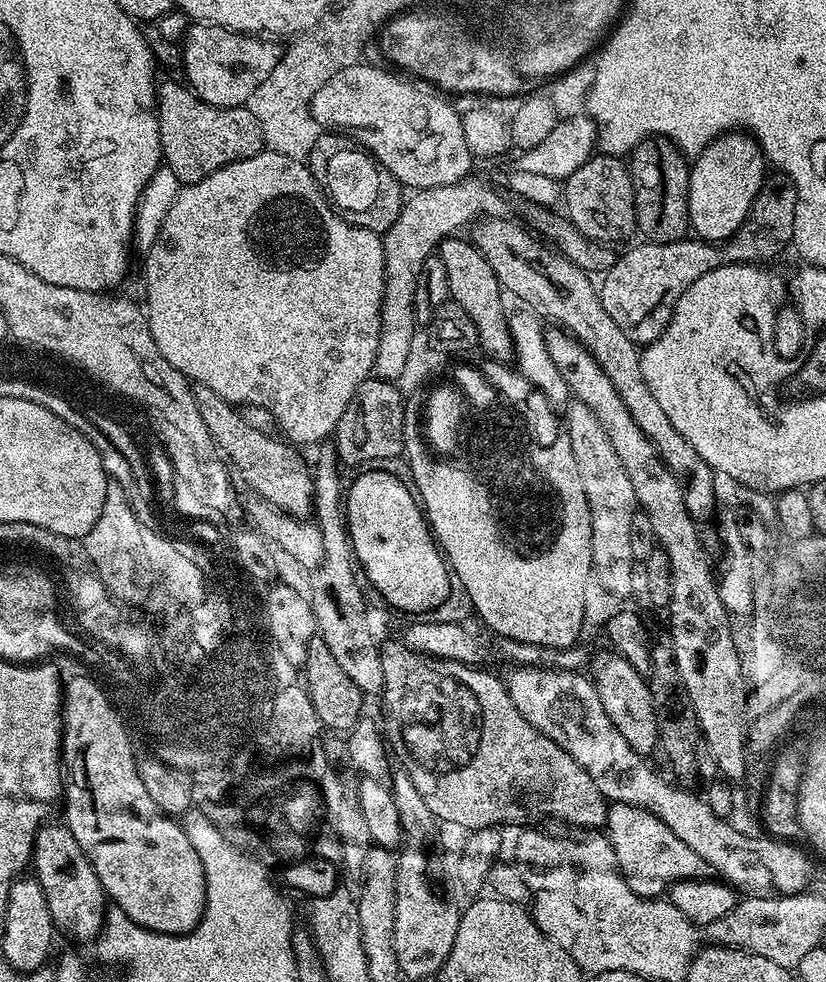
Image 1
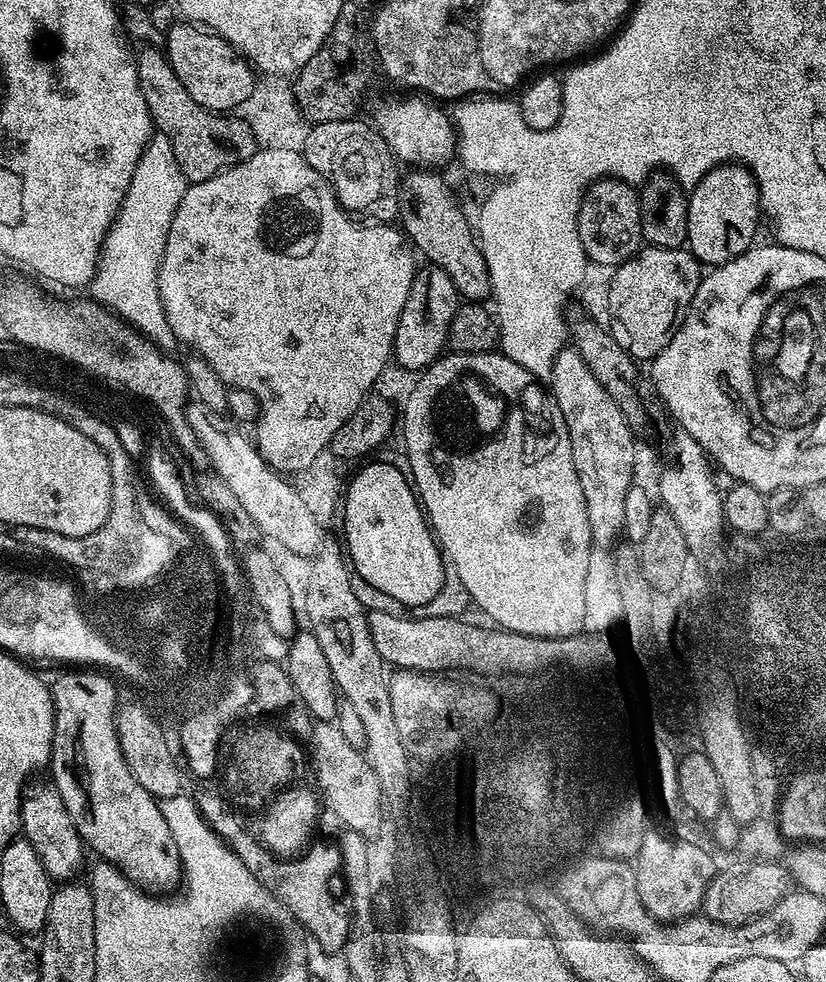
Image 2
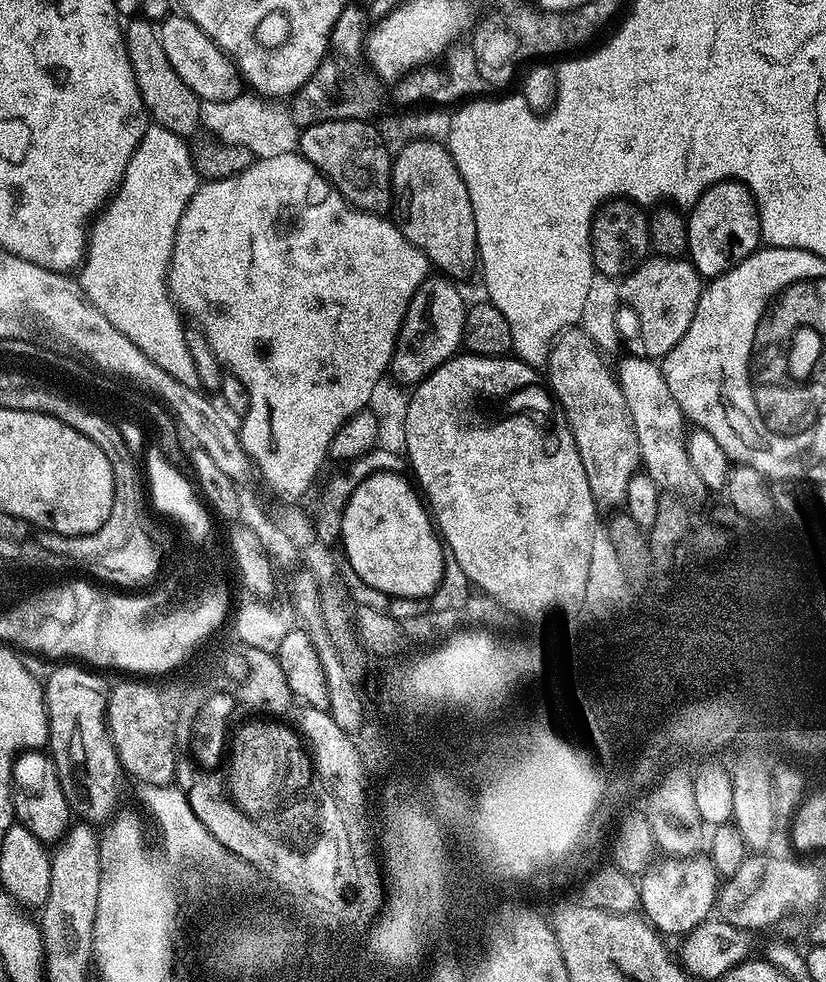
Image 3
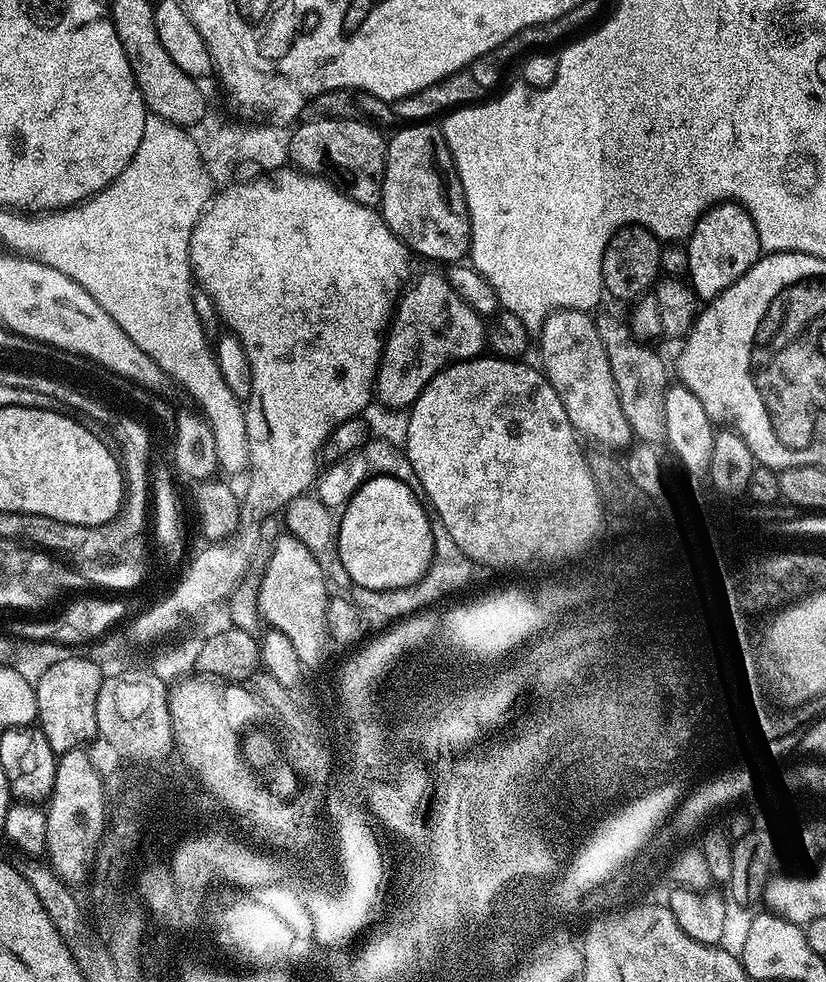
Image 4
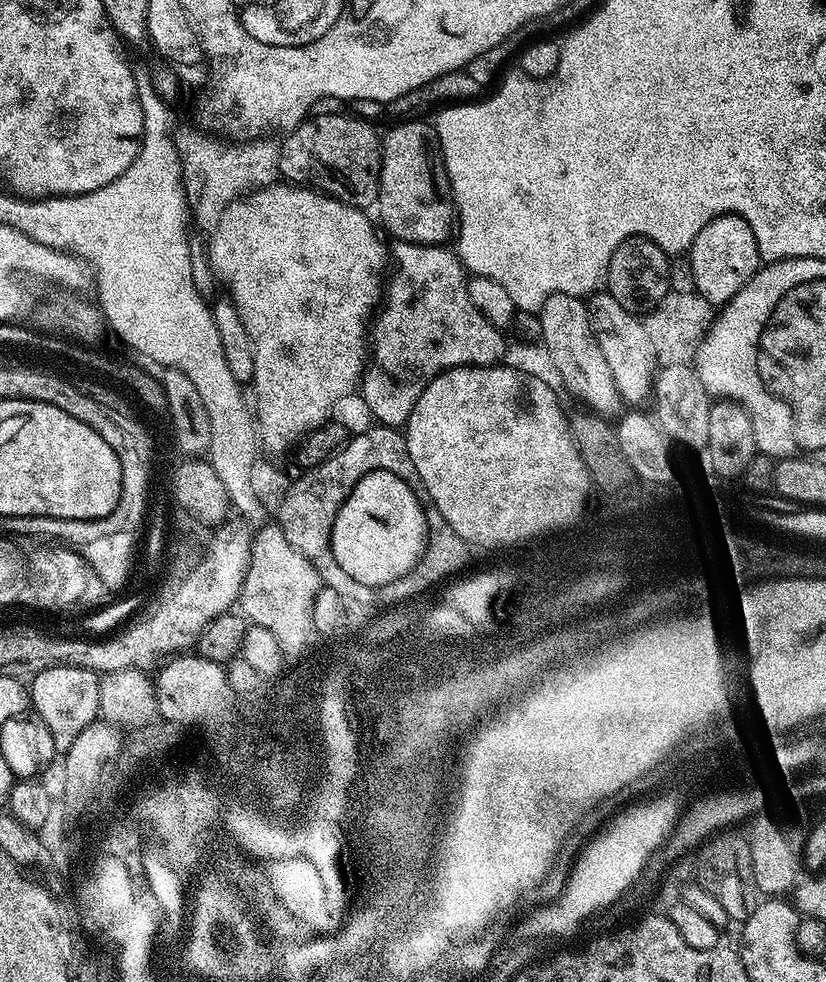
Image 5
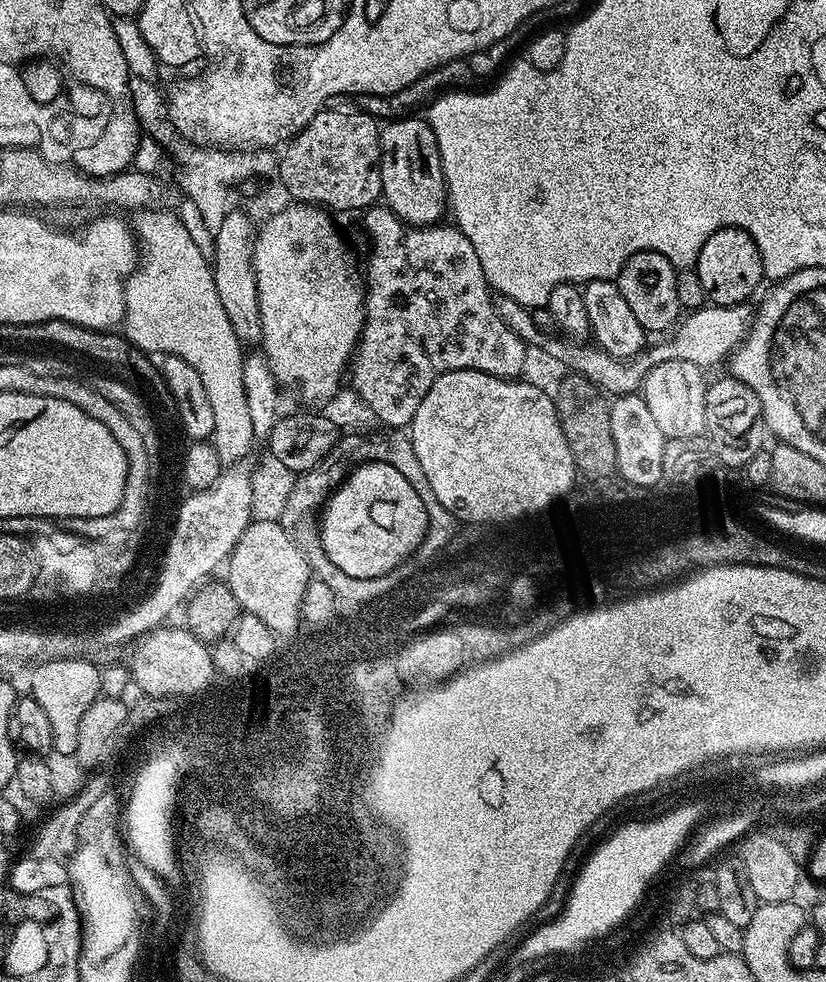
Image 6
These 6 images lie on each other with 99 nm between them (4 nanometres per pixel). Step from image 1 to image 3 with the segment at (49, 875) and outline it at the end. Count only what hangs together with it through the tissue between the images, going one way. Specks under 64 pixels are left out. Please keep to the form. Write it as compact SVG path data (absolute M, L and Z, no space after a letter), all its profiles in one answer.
M25 750L12 761L12 815L34 838L52 846L70 826L70 805L58 778L56 763L44 750Z

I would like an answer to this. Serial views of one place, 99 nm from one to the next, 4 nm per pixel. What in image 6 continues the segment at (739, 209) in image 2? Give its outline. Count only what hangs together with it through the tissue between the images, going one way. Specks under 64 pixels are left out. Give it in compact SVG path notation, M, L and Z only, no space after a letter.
M723 228L710 234L710 238L706 238L706 246L702 246L698 254L694 267L698 278L702 278L704 295L713 305L733 306L751 301L760 280L765 279L758 246L751 234L741 228Z

